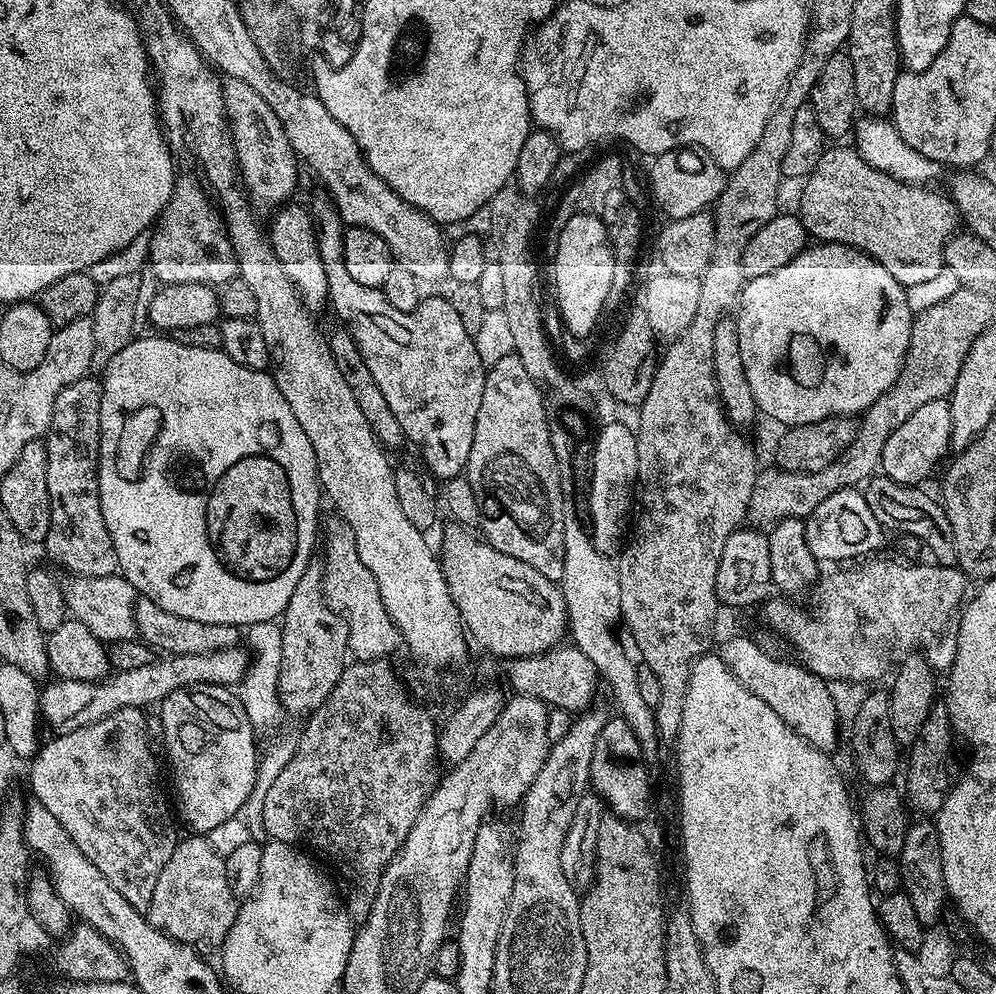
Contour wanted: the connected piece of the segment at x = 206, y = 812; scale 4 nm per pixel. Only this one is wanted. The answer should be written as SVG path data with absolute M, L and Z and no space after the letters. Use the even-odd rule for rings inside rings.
M195 684L174 690L174 694L159 701L158 715L164 731L163 743L168 744L168 752L172 755L172 776L180 795L180 816L193 828L193 833L207 834L214 826L235 817L250 798L257 778L257 733L237 693L219 684Z

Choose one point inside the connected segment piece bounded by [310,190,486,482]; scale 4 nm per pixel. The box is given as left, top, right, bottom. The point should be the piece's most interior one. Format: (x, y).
(427, 366)

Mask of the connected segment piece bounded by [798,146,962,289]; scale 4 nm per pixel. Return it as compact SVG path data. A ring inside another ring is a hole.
M825 147L822 158L818 162L818 166L814 166L812 173L803 181L804 189L800 192L800 209L798 215L802 226L806 226L809 237L813 241L823 242L826 244L844 244L847 248L856 248L860 252L866 253L871 260L878 261L882 266L886 266L886 271L895 278L899 284L904 285L905 289L915 286L917 282L926 282L930 278L934 278L934 274L938 274L944 266L944 247L951 236L955 236L961 227L960 212L956 209L956 203L947 195L935 196L927 187L918 184L900 183L889 173L875 169L874 166L868 165L866 161L859 155L855 147L848 148L832 148Z

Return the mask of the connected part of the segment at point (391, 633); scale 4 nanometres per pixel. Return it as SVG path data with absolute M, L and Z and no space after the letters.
M339 518L326 520L322 524L324 600L333 614L344 621L344 627L348 629L349 653L360 662L391 657L391 652L396 647L401 647L402 641L400 631L382 602L378 582L374 574L366 570L366 562L358 558L358 546L354 542L354 534L348 523Z

